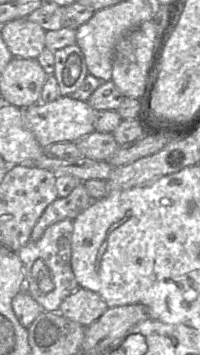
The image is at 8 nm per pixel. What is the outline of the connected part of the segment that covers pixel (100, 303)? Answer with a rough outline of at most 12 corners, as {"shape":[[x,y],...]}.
{"shape":[[79,287],[58,312],[87,327],[108,306],[100,295]]}

